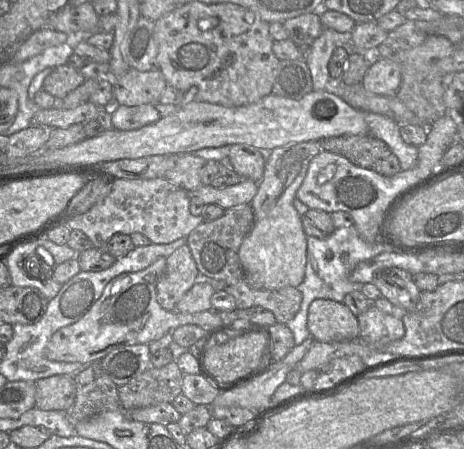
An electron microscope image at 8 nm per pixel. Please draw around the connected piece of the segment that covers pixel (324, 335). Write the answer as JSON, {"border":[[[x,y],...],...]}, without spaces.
{"border":[[[315,299],[309,306],[307,327],[315,341],[336,342],[359,337],[357,317],[343,303]]]}

